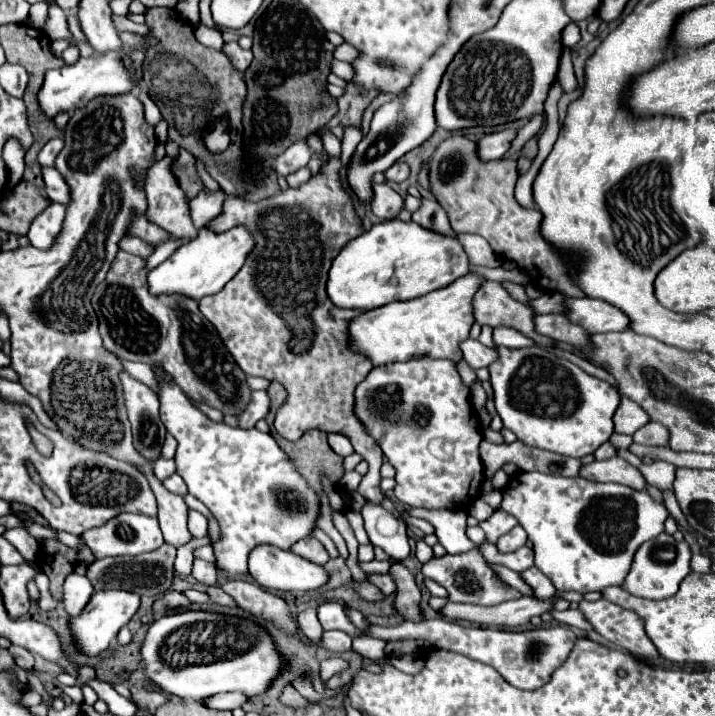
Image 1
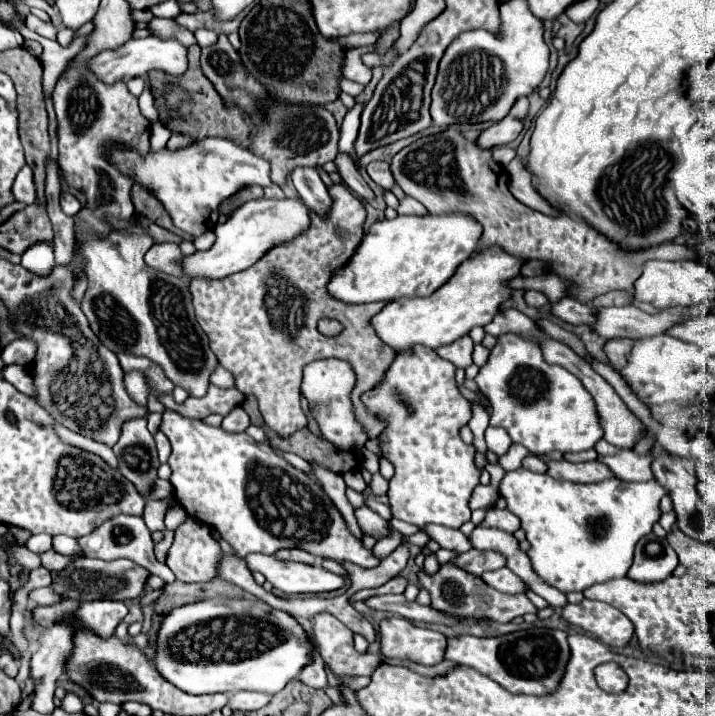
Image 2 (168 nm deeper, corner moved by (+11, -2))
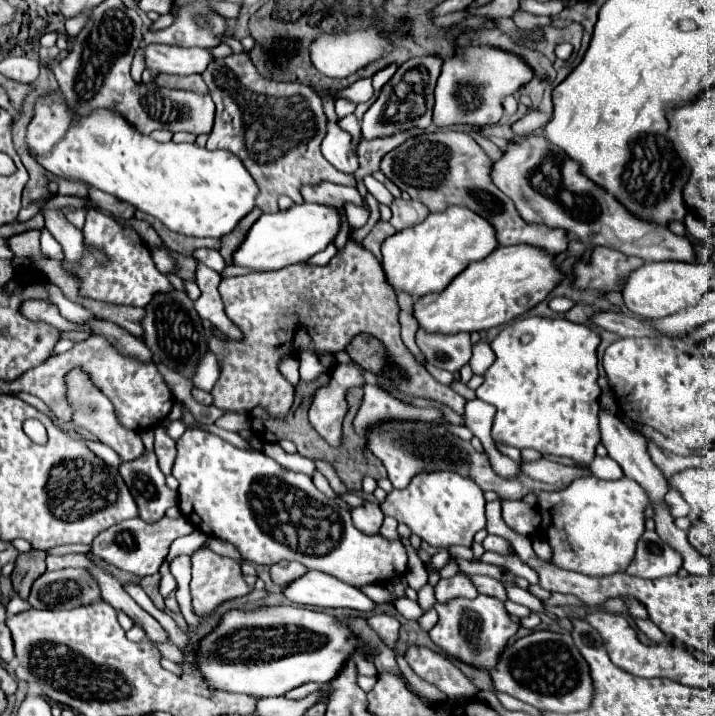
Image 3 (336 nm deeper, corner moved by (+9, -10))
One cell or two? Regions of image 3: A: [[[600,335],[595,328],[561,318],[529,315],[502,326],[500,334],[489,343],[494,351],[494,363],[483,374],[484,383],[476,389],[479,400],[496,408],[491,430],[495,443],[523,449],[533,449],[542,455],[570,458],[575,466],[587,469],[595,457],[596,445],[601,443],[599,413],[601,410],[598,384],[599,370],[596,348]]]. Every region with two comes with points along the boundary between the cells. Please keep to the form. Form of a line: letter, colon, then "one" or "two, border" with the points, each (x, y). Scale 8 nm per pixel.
A: one

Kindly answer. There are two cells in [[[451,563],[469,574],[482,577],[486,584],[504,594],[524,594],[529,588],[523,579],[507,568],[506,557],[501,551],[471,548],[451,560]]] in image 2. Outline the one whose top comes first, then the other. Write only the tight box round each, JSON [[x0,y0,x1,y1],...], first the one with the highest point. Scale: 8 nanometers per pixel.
[[451,549,507,577],[481,567,529,594]]

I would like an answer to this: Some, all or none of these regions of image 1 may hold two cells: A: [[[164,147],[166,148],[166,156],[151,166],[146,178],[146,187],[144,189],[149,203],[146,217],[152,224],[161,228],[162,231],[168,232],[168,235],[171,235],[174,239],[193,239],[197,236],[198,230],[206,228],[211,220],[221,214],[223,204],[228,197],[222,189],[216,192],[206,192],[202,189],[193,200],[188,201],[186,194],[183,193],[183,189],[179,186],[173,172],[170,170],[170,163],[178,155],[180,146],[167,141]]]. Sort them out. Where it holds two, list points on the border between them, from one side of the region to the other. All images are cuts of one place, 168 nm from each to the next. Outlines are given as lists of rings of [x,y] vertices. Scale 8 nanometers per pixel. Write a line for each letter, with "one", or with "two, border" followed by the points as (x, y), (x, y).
A: two, border (190, 201), (188, 203), (190, 220), (197, 231)

